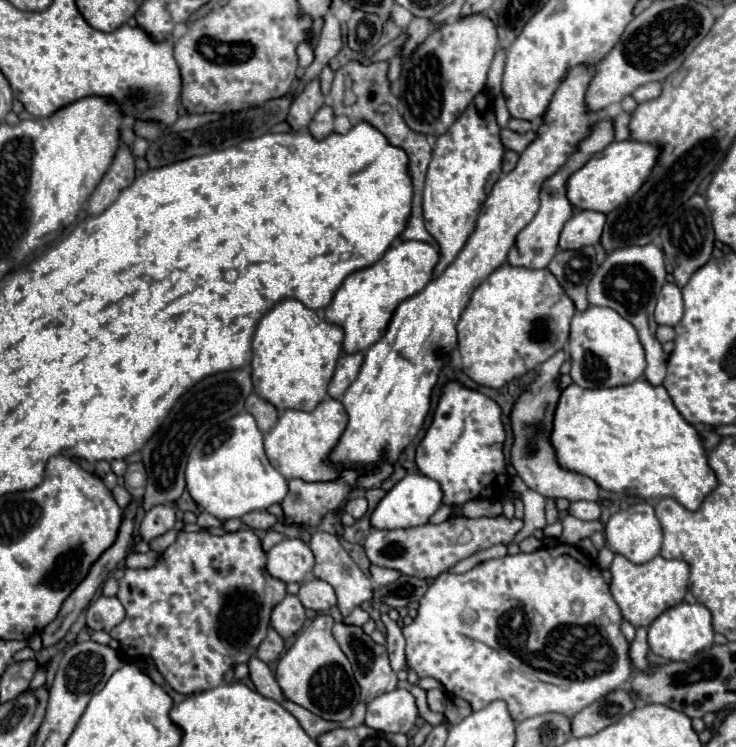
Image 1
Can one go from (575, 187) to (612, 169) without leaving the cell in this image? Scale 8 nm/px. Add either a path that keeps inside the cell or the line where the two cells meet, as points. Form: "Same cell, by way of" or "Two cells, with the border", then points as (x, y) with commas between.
Same cell, by way of (590, 170)

